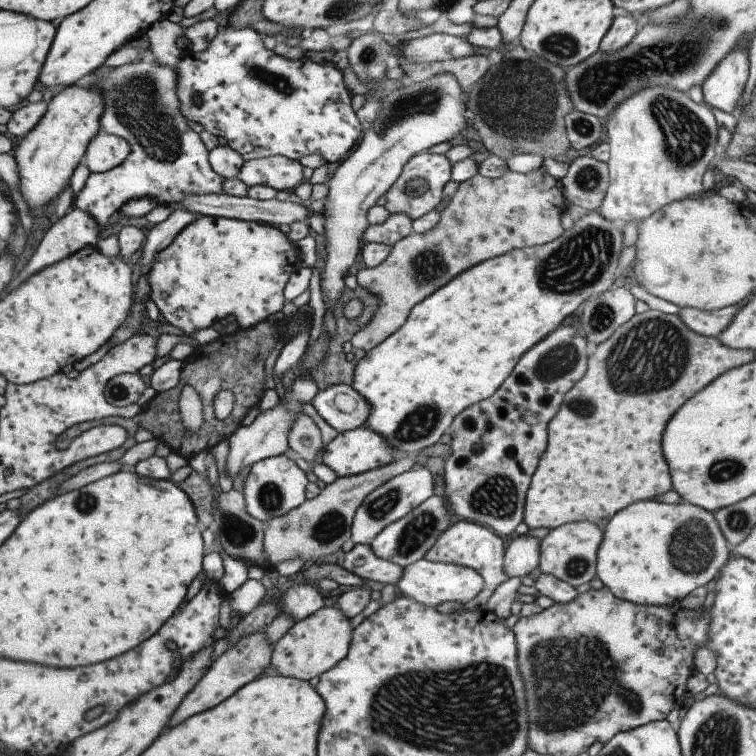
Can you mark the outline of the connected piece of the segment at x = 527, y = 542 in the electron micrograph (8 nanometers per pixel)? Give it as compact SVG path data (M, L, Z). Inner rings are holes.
M520 535L509 542L502 563L505 577L526 576L538 566L539 541L531 536Z

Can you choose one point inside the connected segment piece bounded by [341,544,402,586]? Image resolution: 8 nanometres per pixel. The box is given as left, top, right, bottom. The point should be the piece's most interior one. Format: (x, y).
(360, 561)

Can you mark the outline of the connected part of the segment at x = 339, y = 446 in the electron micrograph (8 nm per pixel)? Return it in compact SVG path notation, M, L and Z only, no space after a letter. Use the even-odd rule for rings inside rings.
M365 425L339 433L322 449L322 464L337 477L349 477L390 464L399 456Z

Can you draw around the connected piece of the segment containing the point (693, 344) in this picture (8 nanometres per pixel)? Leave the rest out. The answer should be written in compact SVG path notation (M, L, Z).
M647 310L643 314L635 314L629 322L621 324L605 342L597 344L595 352L586 359L586 370L583 377L563 396L559 411L546 427L546 448L539 458L537 467L533 472L524 499L522 522L529 529L546 528L548 531L563 524L589 522L597 525L603 518L611 519L613 514L638 501L652 500L672 490L668 467L663 459L660 441L665 424L669 418L691 397L702 390L707 384L716 380L721 374L733 368L752 362L754 352L742 349L723 347L715 337L703 337L687 330L683 322L675 315L661 314Z

